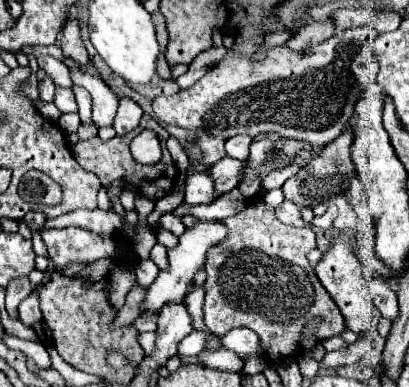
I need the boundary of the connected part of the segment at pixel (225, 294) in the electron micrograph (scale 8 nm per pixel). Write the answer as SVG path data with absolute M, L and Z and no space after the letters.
M251 198L247 206L241 214L223 220L229 226L229 238L207 252L205 326L219 336L237 326L257 332L269 362L301 354L301 328L309 318L323 318L317 330L319 340L345 332L341 310L323 290L307 260L307 252L315 248L313 230L281 224L261 198Z

